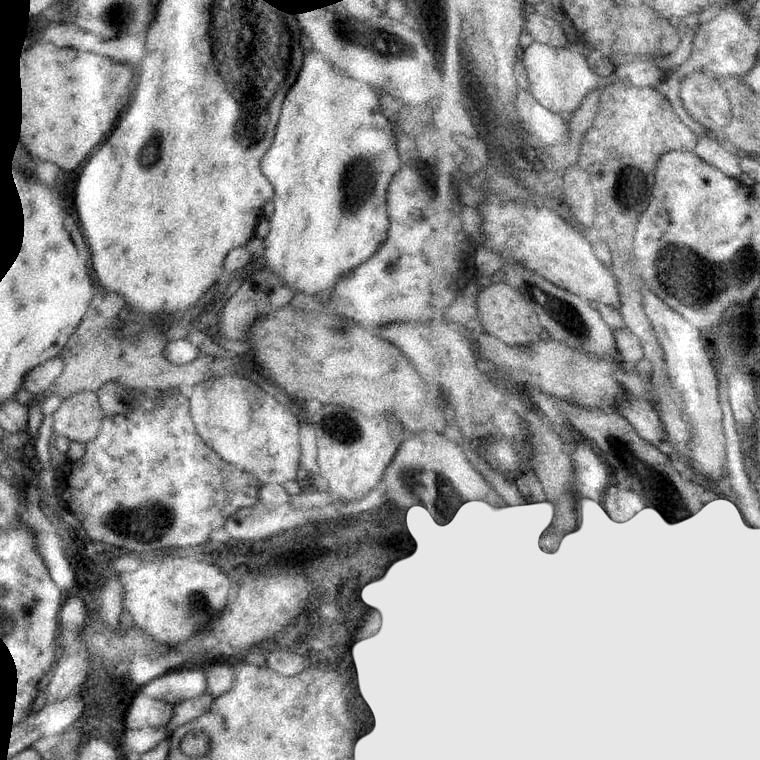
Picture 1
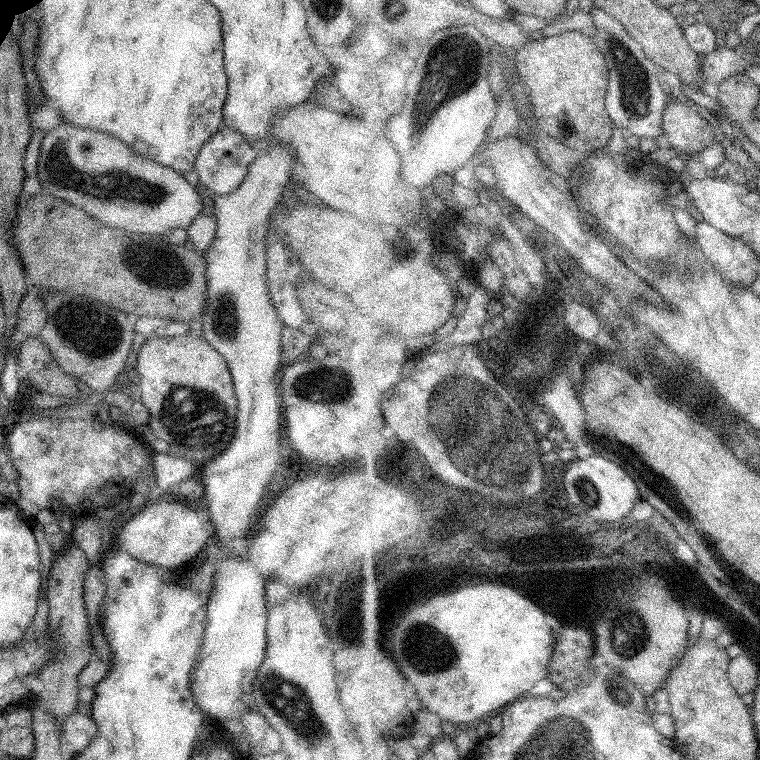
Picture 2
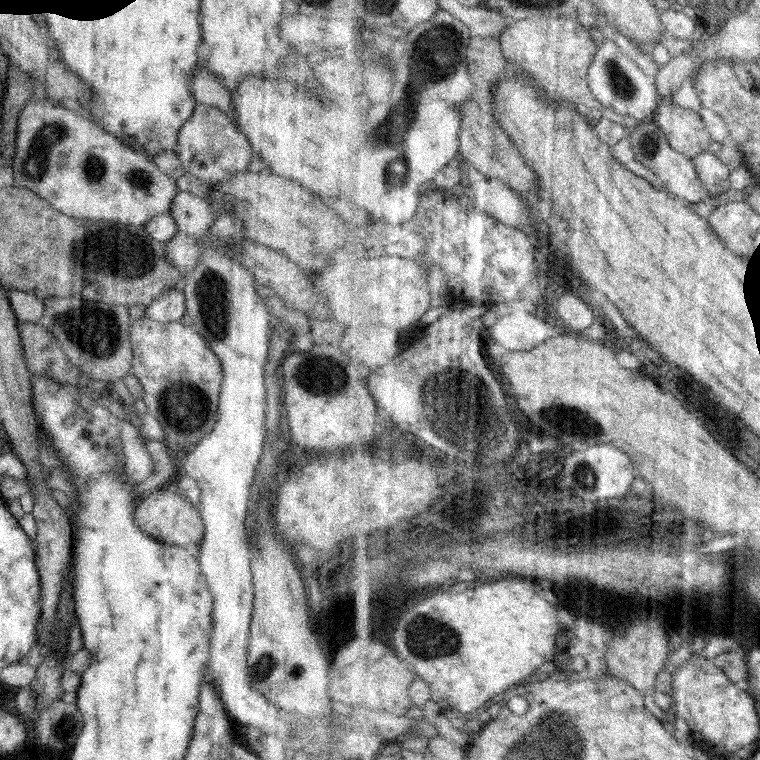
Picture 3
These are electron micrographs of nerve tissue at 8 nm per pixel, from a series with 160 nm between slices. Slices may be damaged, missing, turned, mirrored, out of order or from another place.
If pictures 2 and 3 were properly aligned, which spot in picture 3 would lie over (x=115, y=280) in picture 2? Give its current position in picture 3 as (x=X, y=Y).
(x=98, y=278)

